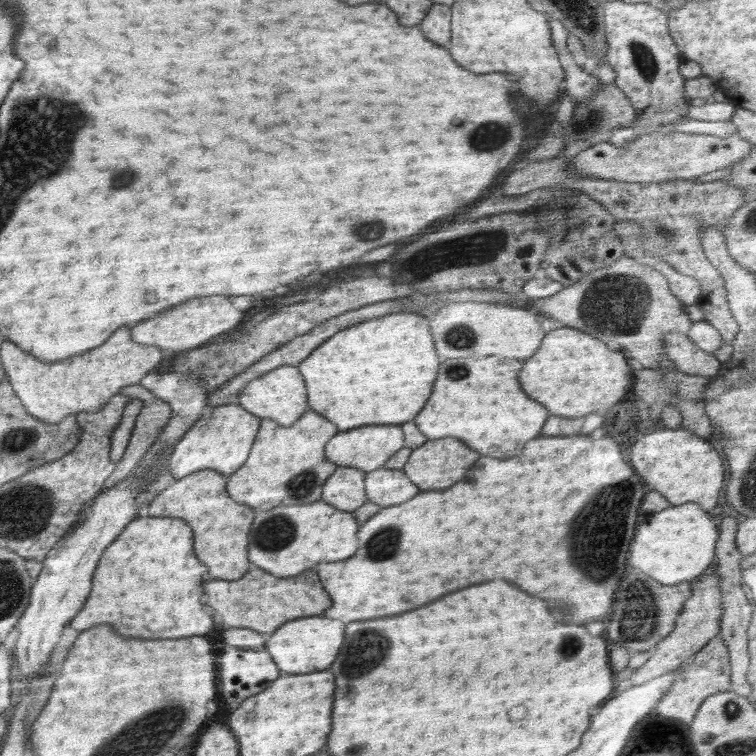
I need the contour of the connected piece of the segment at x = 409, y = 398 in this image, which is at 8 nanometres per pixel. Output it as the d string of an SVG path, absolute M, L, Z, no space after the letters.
M396 312L373 318L334 333L297 364L307 389L309 411L322 414L346 432L364 425L402 425L413 421L430 398L440 360L425 315Z

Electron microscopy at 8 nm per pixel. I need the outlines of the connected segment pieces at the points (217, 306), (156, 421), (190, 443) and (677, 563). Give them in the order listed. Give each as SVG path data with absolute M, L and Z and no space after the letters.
M204 296L204 298L191 298L179 305L174 305L160 313L140 321L131 327L136 343L143 345L156 345L162 350L174 350L175 353L189 351L223 337L228 331L233 331L244 312L232 305L232 298L228 296Z
M139 384L126 386L119 391L120 395L141 400L142 408L133 428L133 435L122 458L116 463L114 472L104 481L101 492L110 490L120 484L122 478L136 466L144 453L152 447L156 438L162 433L166 423L170 421L171 407L160 398L154 397L146 388Z
M238 404L221 405L207 410L176 444L170 456L170 475L173 480L184 478L198 469L214 469L223 475L236 472L250 456L256 441L261 418Z
M686 502L684 505L671 505L638 526L628 562L663 585L692 582L702 572L711 570L717 540L718 526L714 518L708 516L698 504Z

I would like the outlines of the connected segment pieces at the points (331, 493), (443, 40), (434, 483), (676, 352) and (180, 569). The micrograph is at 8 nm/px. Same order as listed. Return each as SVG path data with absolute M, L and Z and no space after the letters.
M338 466L324 481L322 501L333 505L335 509L352 513L368 501L365 476L363 470Z
M433 3L426 17L419 24L426 39L442 46L448 46L451 39L451 5Z
M456 438L427 440L422 446L411 449L410 456L402 471L421 491L442 490L450 484L462 480L462 476L472 468L472 464L480 458L476 450L464 448L464 444Z
M666 334L662 349L671 362L674 362L674 366L688 375L712 378L722 366L713 353L698 348L698 345L684 334Z
M134 518L114 544L106 548L100 562L84 608L68 624L73 632L80 634L108 622L122 636L174 639L204 634L214 626L212 622L218 622L202 612L204 590L200 584L208 568L194 556L194 531L184 519Z

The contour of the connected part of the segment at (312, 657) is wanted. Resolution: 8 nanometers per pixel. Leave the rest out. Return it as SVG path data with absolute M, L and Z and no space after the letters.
M314 616L314 618L298 618L294 622L286 622L279 626L266 642L265 650L274 659L282 674L302 675L328 669L338 656L344 644L344 622Z

